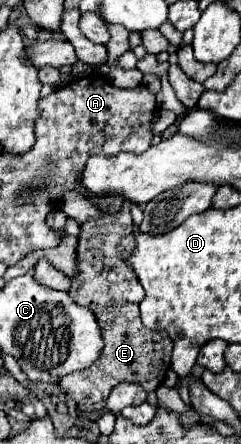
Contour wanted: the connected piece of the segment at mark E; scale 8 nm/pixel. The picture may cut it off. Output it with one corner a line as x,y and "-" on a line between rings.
125,200
120,213
104,213
100,219
92,219
80,225
78,275
72,279
70,297
78,305
90,307
94,311
102,329
104,351
94,365
82,371
74,371
60,381
62,391
70,395
78,405
96,405
108,399
110,391
122,381
138,383
146,391
154,391
164,383
170,369
174,343
166,331
150,331
142,325
138,305
144,299
144,289
138,283
132,267
126,263
130,245
136,243
136,227
130,210
133,204

